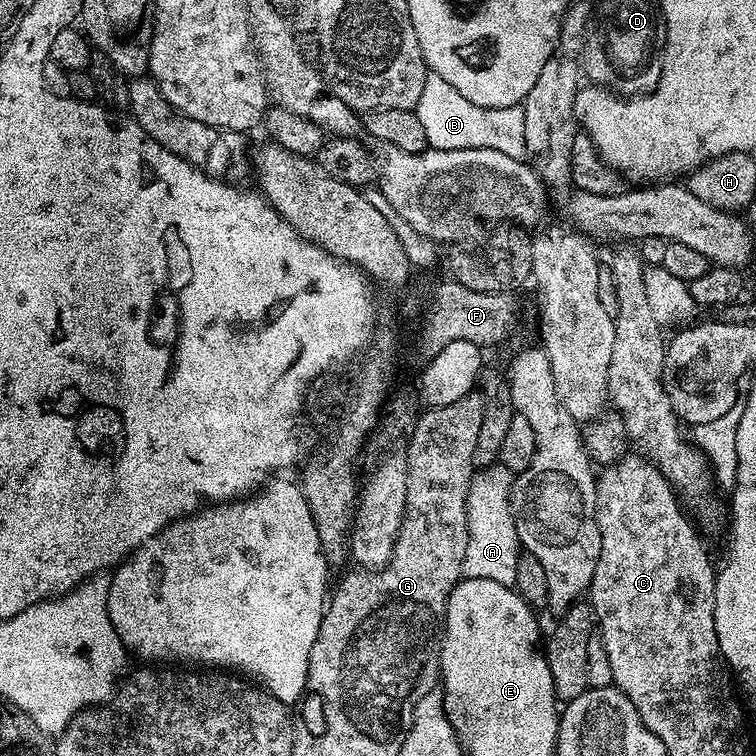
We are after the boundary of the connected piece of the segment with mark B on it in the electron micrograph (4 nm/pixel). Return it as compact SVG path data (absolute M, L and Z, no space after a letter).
M429 71L426 86L422 86L422 98L418 98L414 109L418 122L422 122L422 130L426 130L428 148L438 150L470 150L485 148L500 150L502 154L510 154L510 158L524 160L526 156L526 134L524 133L523 107L483 108L474 106L467 98L462 98L446 78Z

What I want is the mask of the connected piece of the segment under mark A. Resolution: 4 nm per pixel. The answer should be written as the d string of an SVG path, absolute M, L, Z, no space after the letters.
M499 462L479 469L468 485L466 557L463 558L463 577L489 578L513 587L520 543L517 538L516 520L512 516L511 492L514 474Z

